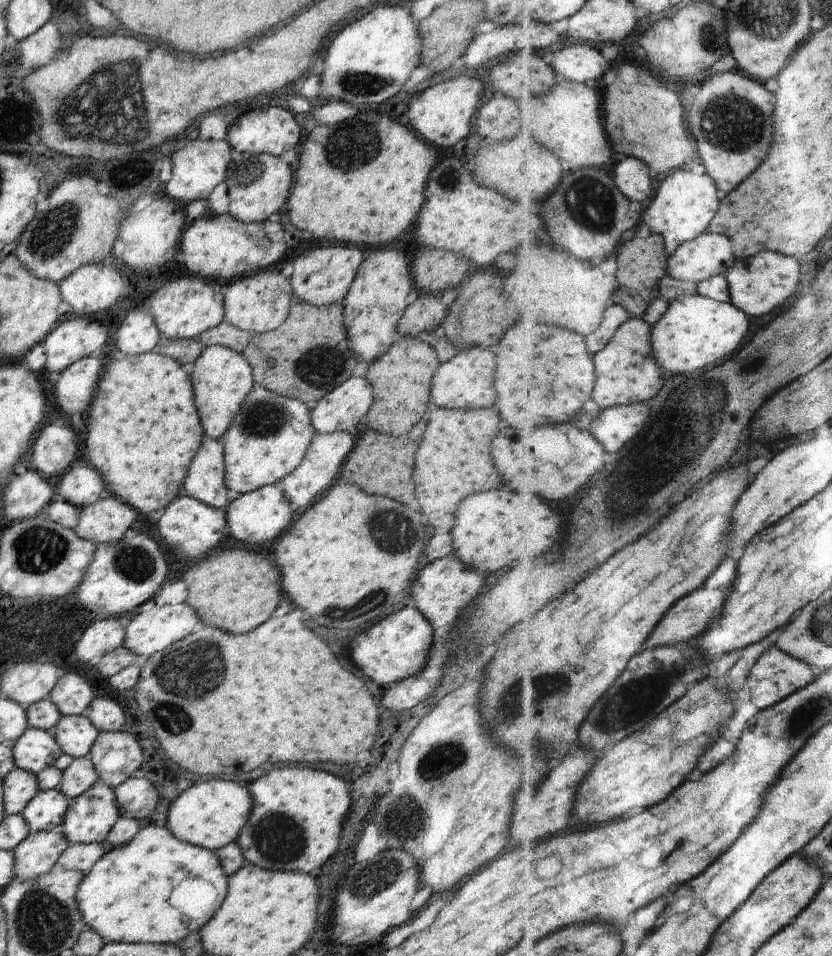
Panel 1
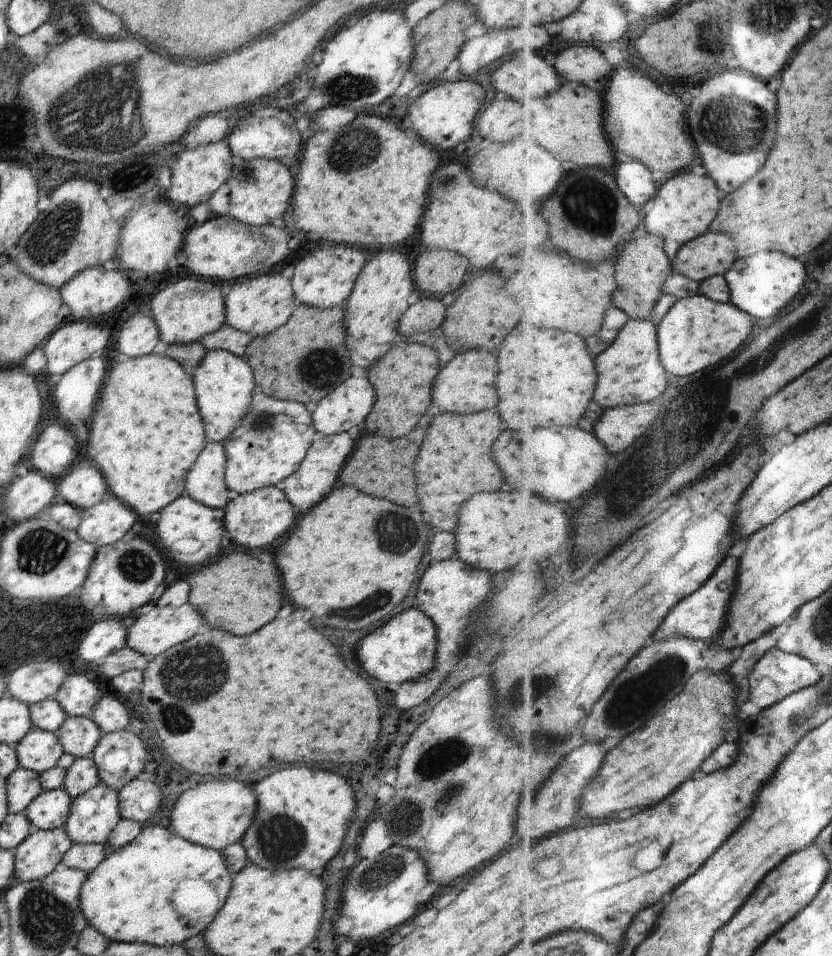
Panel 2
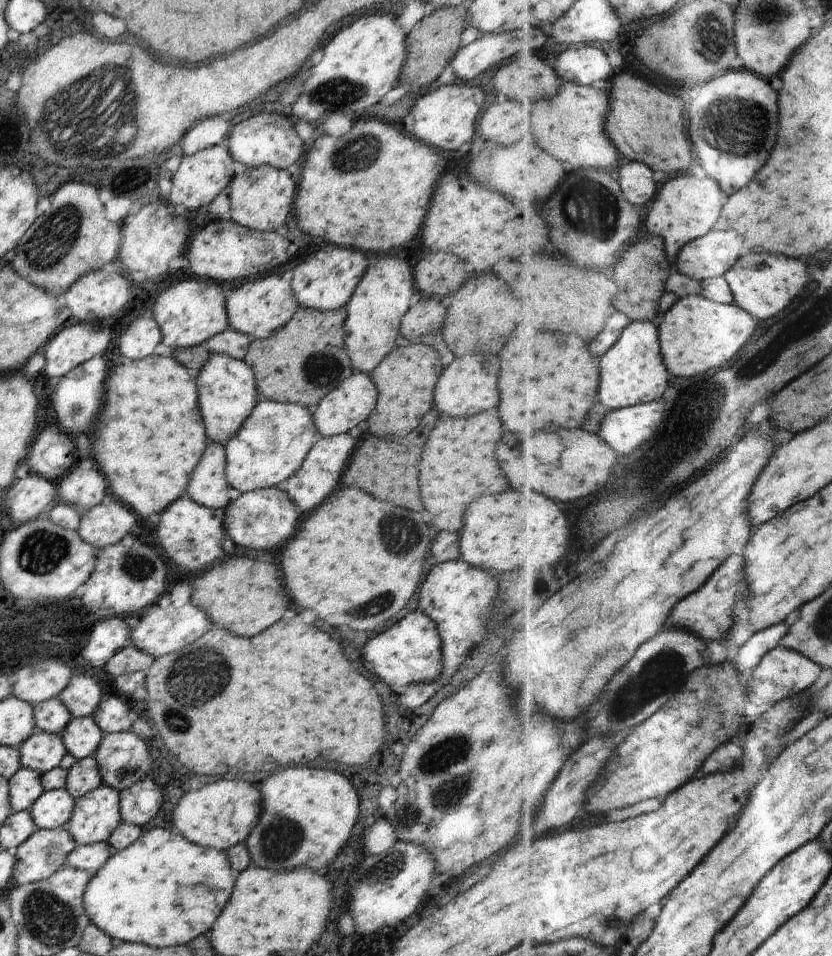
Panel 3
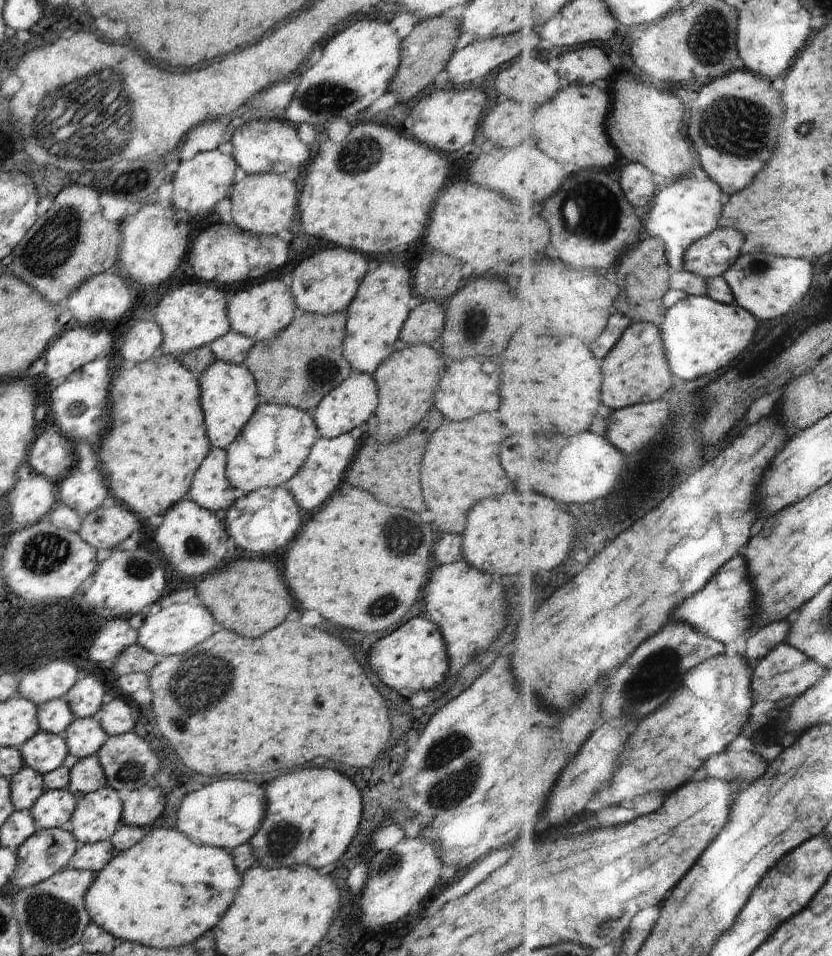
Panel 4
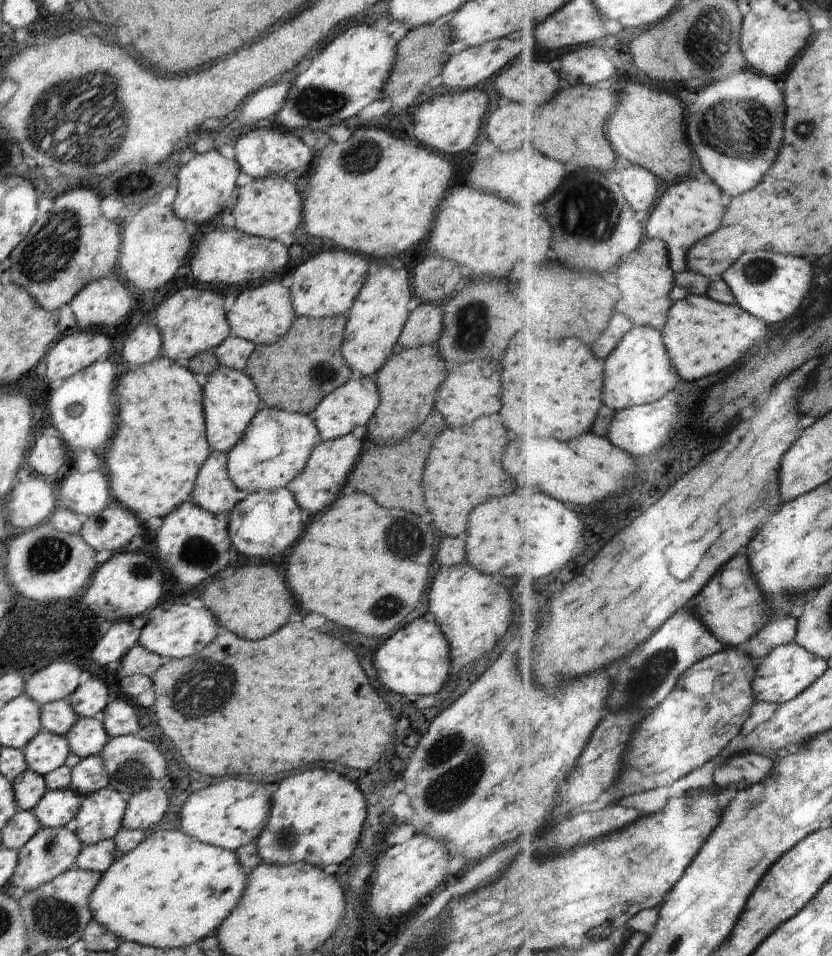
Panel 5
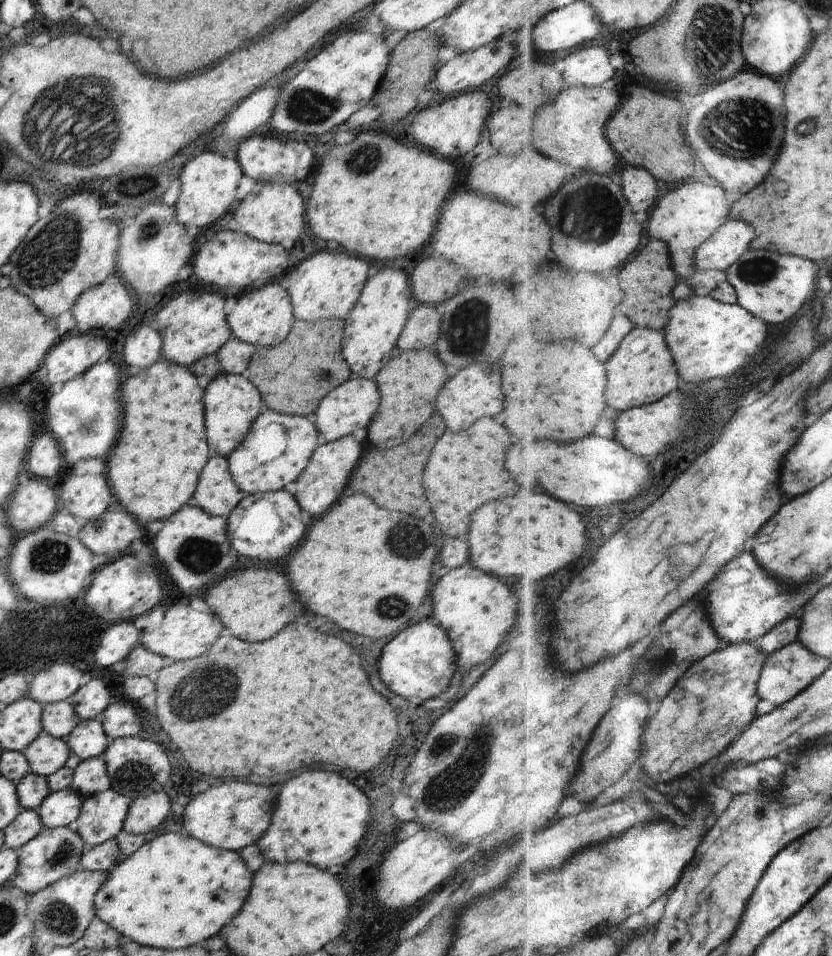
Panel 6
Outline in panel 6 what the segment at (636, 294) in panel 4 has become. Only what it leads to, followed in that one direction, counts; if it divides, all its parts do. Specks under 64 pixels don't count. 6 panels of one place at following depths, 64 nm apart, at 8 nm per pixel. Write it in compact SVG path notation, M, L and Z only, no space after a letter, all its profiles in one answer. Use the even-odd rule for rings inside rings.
M656 239L641 249L640 256L624 266L620 278L620 286L626 291L626 300L620 312L628 315L638 327L652 328L659 331L667 331L672 320L672 310L678 304L676 298L676 286L680 284L680 278L674 270L671 258L671 246L668 242Z

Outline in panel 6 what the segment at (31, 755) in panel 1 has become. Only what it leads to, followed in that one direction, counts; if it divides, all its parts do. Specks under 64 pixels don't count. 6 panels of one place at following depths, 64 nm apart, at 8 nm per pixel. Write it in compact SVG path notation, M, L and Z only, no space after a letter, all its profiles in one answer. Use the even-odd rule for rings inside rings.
M42 732L32 744L23 750L23 753L30 765L31 772L47 777L66 766L66 760L70 758L70 751L65 739Z

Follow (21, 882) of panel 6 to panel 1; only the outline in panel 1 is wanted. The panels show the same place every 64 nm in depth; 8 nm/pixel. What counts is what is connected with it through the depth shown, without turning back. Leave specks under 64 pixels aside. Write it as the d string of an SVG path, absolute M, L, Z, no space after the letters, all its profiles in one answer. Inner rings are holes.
M58 830L31 832L13 850L15 879L32 880L48 874L68 846Z

